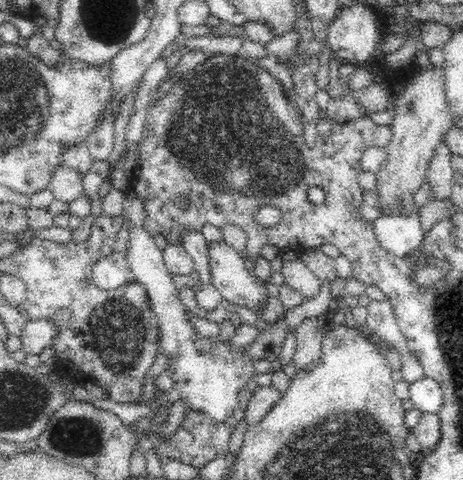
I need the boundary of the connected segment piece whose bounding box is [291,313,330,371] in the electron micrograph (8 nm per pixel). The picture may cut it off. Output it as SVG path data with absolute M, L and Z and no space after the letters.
M330 314L322 315L318 318L306 318L296 330L297 346L294 357L291 362L294 363L294 367L298 371L304 371L306 368L310 368L316 362L320 361L322 357L322 332L319 330L319 326L323 324L323 321L329 319Z

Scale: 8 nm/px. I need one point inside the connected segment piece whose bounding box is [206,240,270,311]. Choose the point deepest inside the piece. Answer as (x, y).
(237, 283)

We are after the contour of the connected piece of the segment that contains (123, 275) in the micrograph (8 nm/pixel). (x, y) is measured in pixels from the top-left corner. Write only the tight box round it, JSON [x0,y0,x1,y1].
[93,253,133,289]

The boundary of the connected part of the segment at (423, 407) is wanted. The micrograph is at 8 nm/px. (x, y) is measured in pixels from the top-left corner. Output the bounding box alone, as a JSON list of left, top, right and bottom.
[409,376,444,414]

